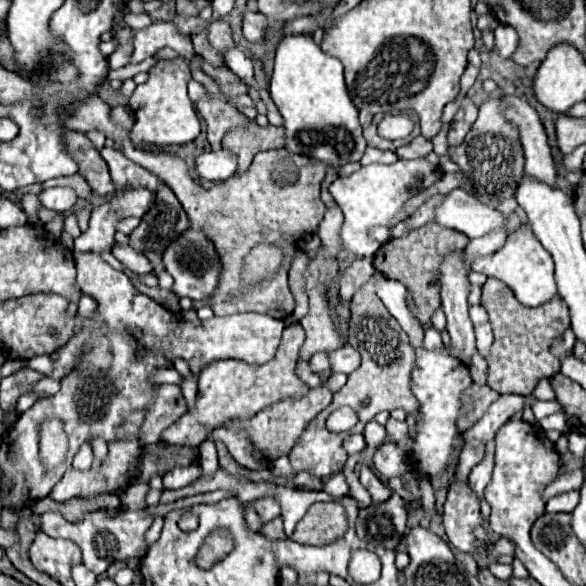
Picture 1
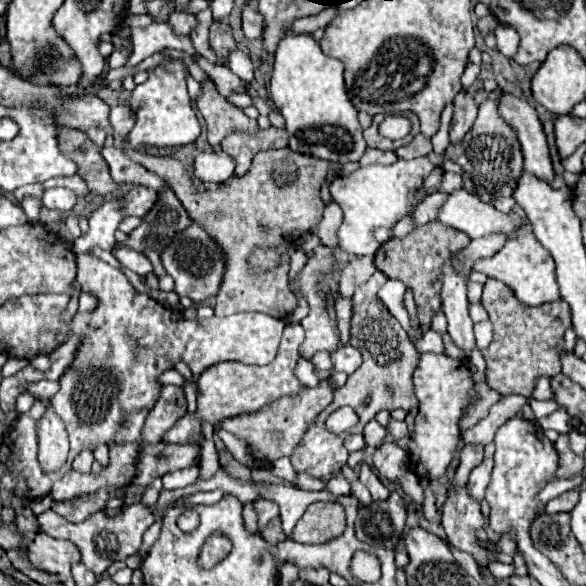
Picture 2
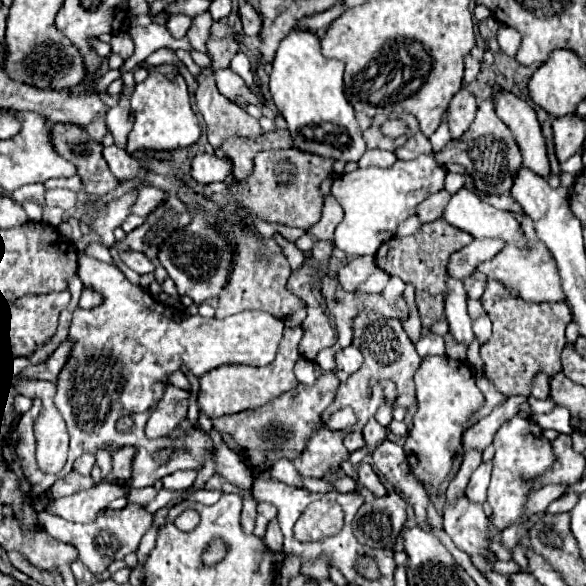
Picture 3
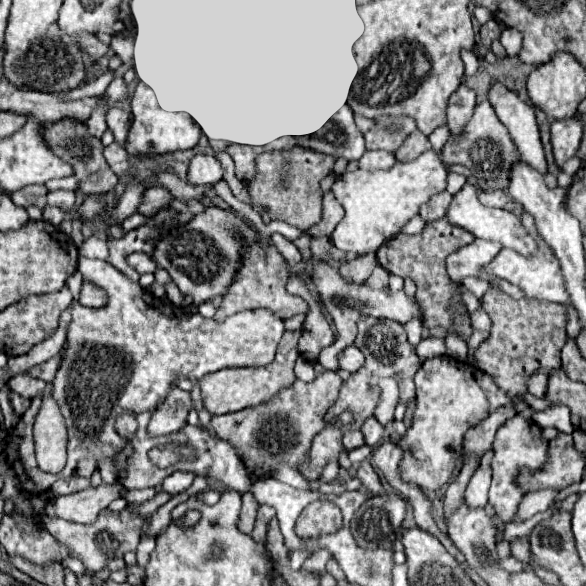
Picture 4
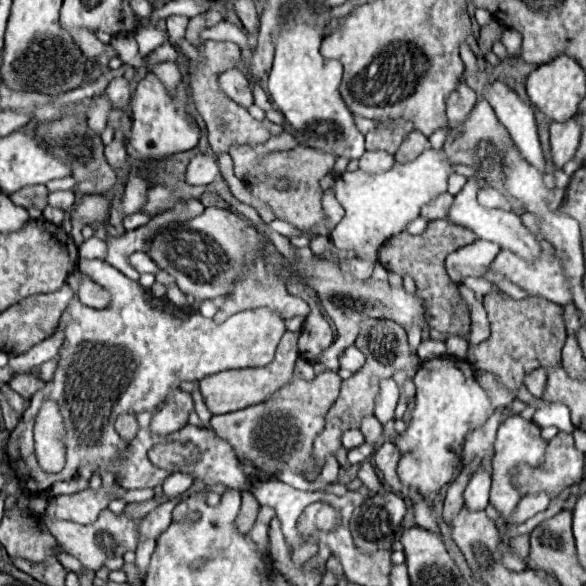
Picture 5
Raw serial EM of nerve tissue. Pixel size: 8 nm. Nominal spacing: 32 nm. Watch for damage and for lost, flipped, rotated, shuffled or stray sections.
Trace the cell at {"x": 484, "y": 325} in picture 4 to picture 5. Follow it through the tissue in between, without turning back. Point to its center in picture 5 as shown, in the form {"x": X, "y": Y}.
{"x": 478, "y": 314}

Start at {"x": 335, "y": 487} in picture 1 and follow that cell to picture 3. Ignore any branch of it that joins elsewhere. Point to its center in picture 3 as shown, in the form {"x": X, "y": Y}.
{"x": 346, "y": 485}

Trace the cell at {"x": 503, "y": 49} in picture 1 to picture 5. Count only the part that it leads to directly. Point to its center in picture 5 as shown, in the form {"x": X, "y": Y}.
{"x": 513, "y": 39}

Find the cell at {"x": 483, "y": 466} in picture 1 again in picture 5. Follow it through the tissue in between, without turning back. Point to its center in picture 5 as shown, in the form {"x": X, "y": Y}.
{"x": 476, "y": 496}

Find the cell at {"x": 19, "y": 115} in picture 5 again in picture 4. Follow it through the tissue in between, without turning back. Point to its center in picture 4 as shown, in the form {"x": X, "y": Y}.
{"x": 3, "y": 124}

